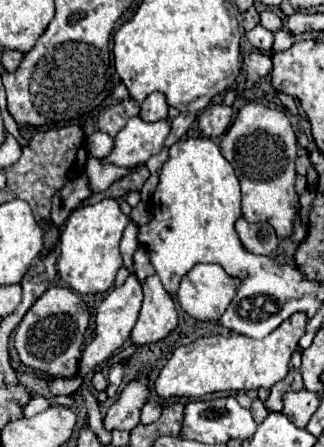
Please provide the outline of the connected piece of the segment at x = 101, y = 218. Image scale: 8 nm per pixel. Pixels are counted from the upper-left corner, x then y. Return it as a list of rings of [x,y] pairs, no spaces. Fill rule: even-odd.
[[[105,198],[97,204],[75,208],[65,222],[59,240],[61,252],[57,270],[63,282],[79,294],[99,294],[111,290],[115,274],[123,266],[119,242],[127,224],[129,218],[121,212],[119,204],[113,198]]]

